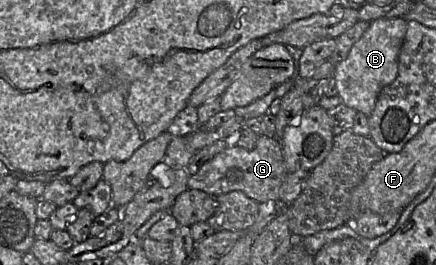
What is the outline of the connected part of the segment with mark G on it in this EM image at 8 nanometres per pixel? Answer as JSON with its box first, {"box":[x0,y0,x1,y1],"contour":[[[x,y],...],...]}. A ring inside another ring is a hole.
{"box":[188,135,287,205],"contour":[[[259,135],[253,149],[246,150],[230,142],[211,160],[202,165],[188,179],[188,188],[219,196],[232,191],[241,191],[259,205],[279,203],[279,190],[287,174],[280,140],[276,137]]]}

